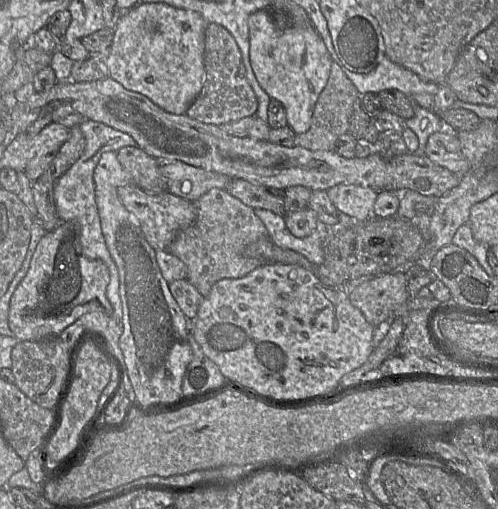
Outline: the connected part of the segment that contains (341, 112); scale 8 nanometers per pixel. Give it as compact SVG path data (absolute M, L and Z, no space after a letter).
M333 61L327 83L315 103L311 126L307 132L295 135L295 146L311 151L333 150L337 139L341 135L349 133L349 119L353 105L360 96L356 87L343 72L342 68Z

